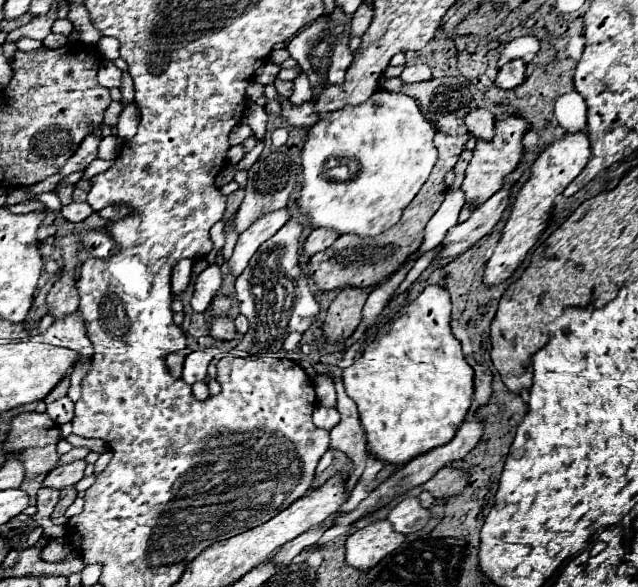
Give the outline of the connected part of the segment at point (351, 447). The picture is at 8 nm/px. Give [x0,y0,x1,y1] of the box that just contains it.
[330,375,368,491]

